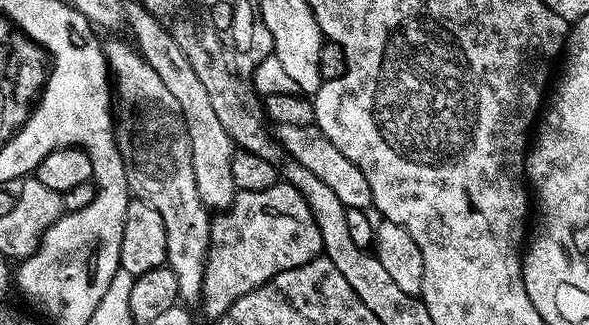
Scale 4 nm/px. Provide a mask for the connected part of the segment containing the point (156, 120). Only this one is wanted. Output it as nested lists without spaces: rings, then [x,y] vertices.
[[[111,38],[102,43],[102,48],[113,75],[115,144],[125,164],[127,183],[138,201],[147,202],[161,212],[167,233],[166,265],[177,276],[179,297],[187,304],[198,303],[203,292],[207,250],[211,246],[212,215],[197,196],[193,152],[189,148],[181,104],[177,104],[161,76],[149,68],[132,45]]]

